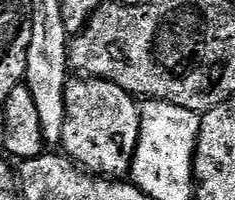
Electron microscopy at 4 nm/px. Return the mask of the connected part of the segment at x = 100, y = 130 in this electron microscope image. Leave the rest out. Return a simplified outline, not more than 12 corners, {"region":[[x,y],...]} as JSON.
{"region":[[66,85],[61,150],[92,175],[129,176],[135,96]]}

